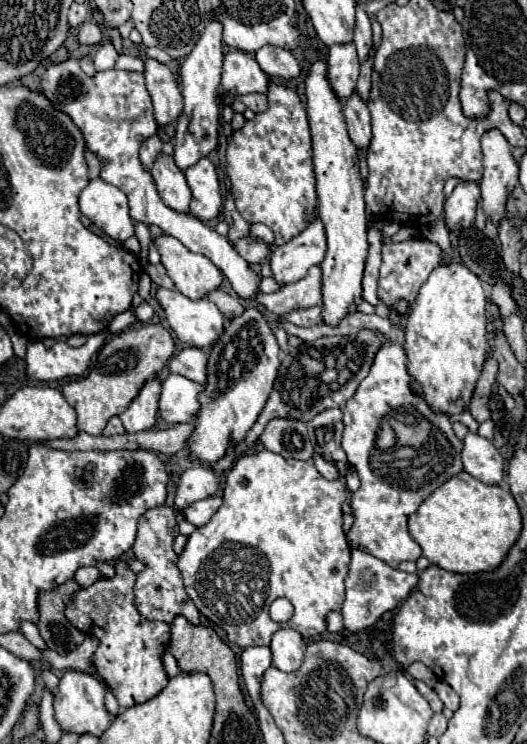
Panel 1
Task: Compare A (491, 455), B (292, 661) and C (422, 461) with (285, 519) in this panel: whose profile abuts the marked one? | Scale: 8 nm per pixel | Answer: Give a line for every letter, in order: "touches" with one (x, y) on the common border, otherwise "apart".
A: apart
B: touches (288, 627)
C: touches (347, 540)

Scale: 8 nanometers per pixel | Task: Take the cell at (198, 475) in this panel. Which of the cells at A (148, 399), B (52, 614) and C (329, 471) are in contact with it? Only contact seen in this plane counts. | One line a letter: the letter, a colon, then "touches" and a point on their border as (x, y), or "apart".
A: apart
B: apart
C: apart

